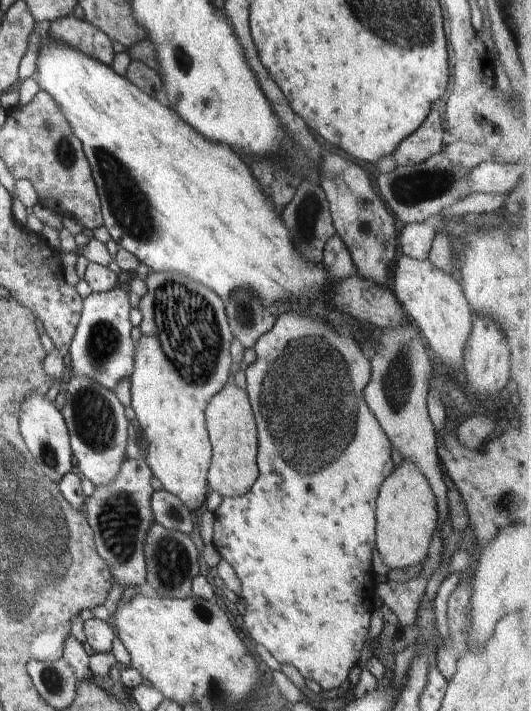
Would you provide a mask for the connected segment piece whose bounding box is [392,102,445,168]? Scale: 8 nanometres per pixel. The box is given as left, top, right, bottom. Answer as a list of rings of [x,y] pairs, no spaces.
[[[434,102],[426,121],[408,136],[392,154],[400,168],[417,165],[442,152],[444,147],[442,128],[442,103]]]

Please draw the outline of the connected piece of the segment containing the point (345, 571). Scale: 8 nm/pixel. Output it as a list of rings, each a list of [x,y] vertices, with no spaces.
[[[292,309],[282,312],[272,330],[258,338],[253,348],[256,352],[256,362],[249,365],[246,370],[248,385],[246,392],[257,425],[259,476],[247,494],[238,497],[222,497],[222,504],[213,513],[212,545],[220,557],[236,570],[238,578],[242,580],[240,597],[246,601],[246,610],[242,612],[243,628],[248,636],[252,637],[252,642],[264,646],[282,665],[294,666],[304,679],[314,680],[324,691],[329,691],[340,687],[348,679],[350,670],[359,665],[358,661],[369,631],[377,582],[372,560],[375,549],[375,509],[382,482],[395,470],[392,461],[393,445],[366,405],[363,395],[366,386],[371,382],[371,360],[361,349],[348,325],[344,325],[341,329],[334,327],[331,330],[328,321]]]

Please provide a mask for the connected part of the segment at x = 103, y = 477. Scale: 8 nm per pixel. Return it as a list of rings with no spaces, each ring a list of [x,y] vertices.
[[[72,375],[72,378],[66,384],[64,396],[66,397],[66,404],[64,404],[61,414],[69,431],[71,452],[76,458],[78,469],[96,487],[108,485],[116,479],[122,462],[127,458],[127,439],[132,433],[130,424],[125,418],[125,408],[115,396],[114,391],[101,386],[92,378],[81,375]]]

